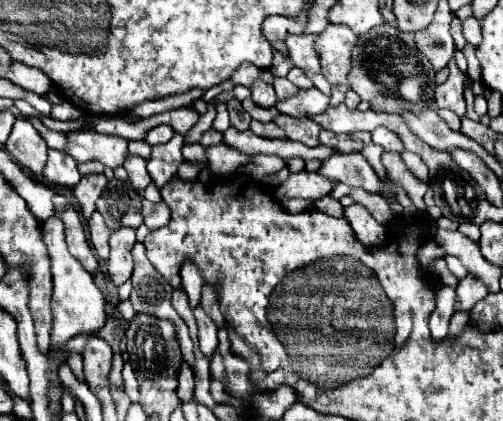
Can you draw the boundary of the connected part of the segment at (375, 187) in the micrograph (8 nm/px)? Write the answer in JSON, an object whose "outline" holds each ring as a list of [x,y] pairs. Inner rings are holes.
{"outline":[[[331,155],[323,161],[323,167],[317,173],[333,181],[363,187],[369,193],[385,195],[379,177],[361,155]]]}

